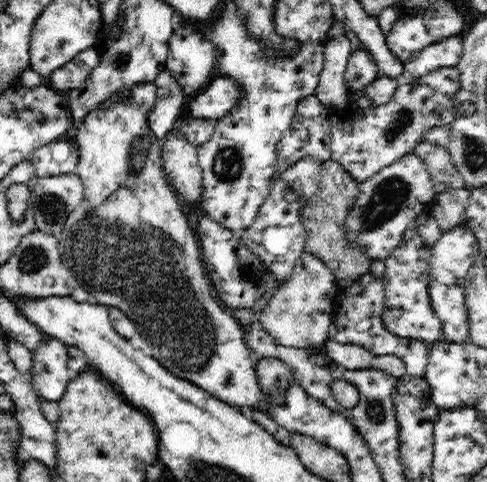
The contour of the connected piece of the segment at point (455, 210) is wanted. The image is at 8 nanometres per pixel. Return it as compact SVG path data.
M455 188L436 195L431 214L442 232L449 232L464 222L464 212L470 197L470 189Z

